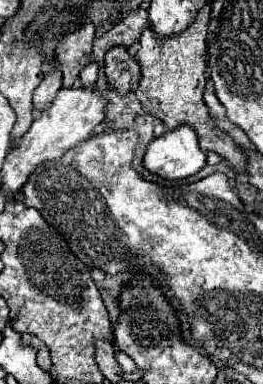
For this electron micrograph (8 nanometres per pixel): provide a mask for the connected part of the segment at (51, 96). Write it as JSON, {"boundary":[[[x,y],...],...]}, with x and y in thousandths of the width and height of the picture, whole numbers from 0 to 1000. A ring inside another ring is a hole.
{"boundary":[[[202,182],[186,188],[163,214],[133,229],[133,245],[125,245],[125,276],[148,281],[148,286],[171,286],[179,276],[194,276],[194,266],[209,260],[209,245],[217,234],[232,229],[232,188],[224,182]]]}

